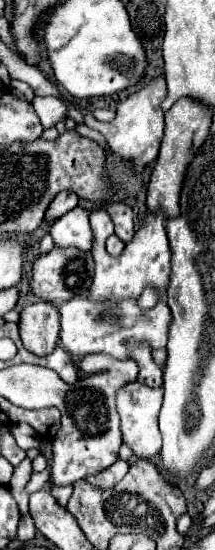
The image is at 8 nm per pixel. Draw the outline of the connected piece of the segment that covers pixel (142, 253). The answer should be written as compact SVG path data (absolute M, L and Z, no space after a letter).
M93 209L89 215L91 231L93 231L92 255L95 259L95 277L89 291L91 299L125 299L125 297L139 297L145 285L153 285L165 295L167 279L169 279L169 241L165 231L165 215L153 213L147 215L145 227L135 233L135 237L125 245L123 253L119 257L107 255L105 241L113 233L113 221L105 209Z

